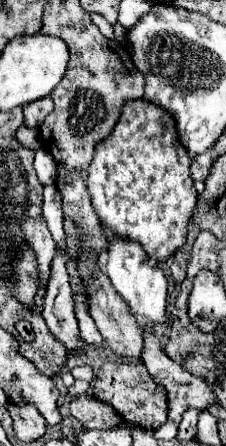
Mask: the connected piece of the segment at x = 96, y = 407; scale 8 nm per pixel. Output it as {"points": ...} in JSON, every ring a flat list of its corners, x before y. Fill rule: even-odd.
{"points":[[76,396,70,402,70,414,86,428,96,430,110,430,120,426,120,416,112,410,112,406,96,400,94,396]]}

